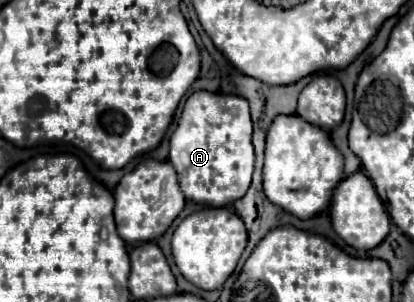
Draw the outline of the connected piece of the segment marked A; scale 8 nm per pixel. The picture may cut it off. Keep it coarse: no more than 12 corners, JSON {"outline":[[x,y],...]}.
{"outline":[[196,91],[170,137],[186,199],[228,207],[254,171],[248,101]]}

